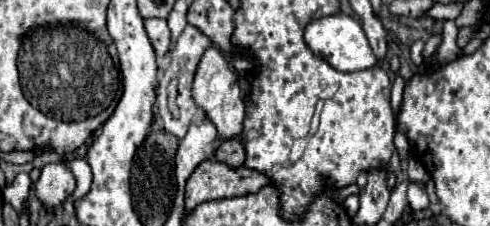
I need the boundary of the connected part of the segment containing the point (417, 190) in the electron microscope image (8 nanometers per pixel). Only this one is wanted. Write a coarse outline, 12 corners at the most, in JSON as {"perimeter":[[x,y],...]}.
{"perimeter":[[408,184],[408,204],[412,210],[428,208],[426,190]]}

